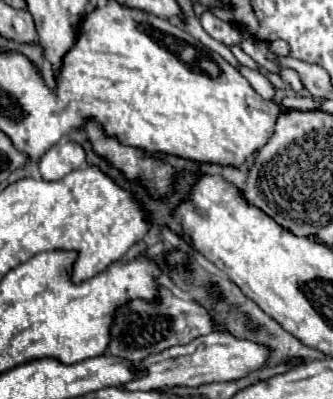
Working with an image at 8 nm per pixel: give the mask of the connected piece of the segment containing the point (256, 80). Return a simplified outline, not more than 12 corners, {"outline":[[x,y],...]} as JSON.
{"outline":[[247,66],[238,71],[262,98],[274,100],[275,86]]}

